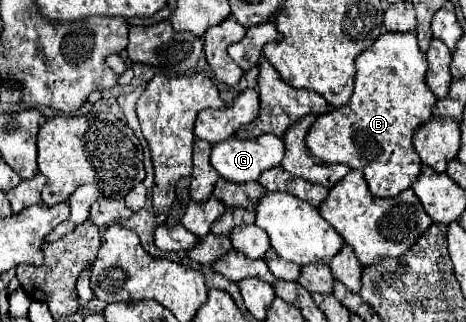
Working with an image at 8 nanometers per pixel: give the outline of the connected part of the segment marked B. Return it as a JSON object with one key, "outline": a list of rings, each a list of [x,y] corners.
{"outline":[[[383,33],[355,59],[355,89],[347,105],[319,115],[305,143],[313,157],[361,169],[369,191],[377,197],[395,197],[419,177],[421,161],[413,147],[415,131],[433,117],[437,97],[425,83],[427,57],[417,47],[417,35]]]}

